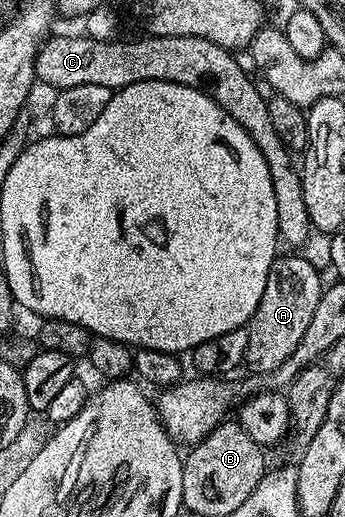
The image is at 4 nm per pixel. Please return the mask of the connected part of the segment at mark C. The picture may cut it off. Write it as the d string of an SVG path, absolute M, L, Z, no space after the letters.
M50 35L39 50L35 62L35 76L52 90L71 86L107 86L114 90L126 88L135 82L175 82L183 86L200 88L212 96L259 146L267 166L271 170L271 184L275 186L275 212L277 235L282 241L301 246L314 231L307 214L307 202L303 202L301 173L294 167L290 149L279 138L271 122L269 101L266 93L257 89L257 84L241 69L234 53L220 48L215 42L198 36L150 36L145 40L93 40L90 36Z

